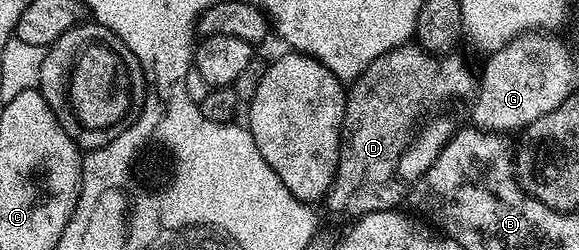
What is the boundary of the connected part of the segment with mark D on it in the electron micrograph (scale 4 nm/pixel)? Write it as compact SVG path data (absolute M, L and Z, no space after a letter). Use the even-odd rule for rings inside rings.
M400 45L379 55L348 86L337 176L327 194L333 213L350 213L350 218L356 219L365 213L396 210L403 201L403 185L395 176L397 163L424 113L448 97L468 98L474 92L475 73L465 66L463 58L440 57L420 47L409 48Z

